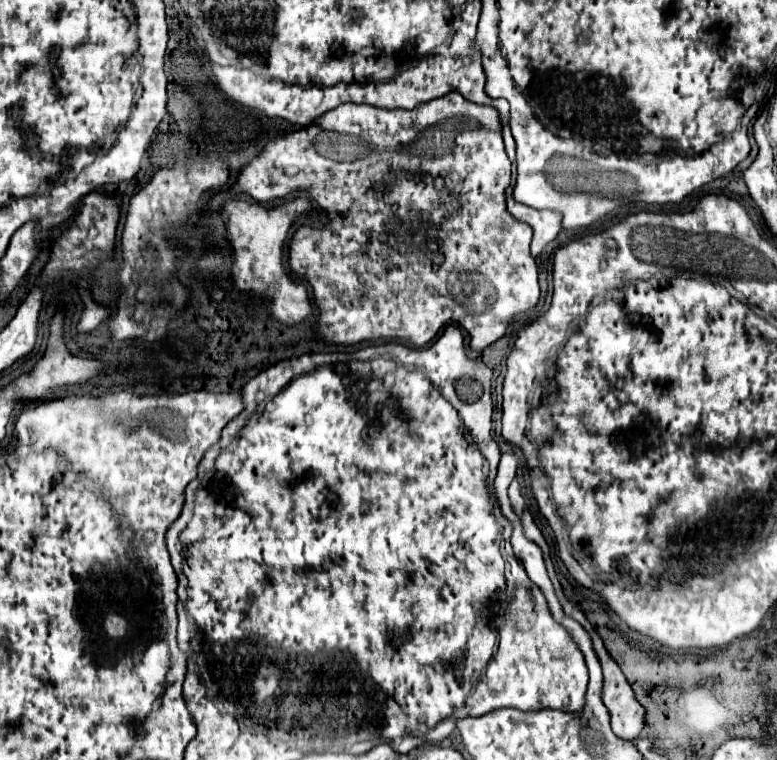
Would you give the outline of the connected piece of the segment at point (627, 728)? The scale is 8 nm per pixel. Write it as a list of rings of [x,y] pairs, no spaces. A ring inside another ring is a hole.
[[[582,621],[582,627],[592,637],[594,651],[604,669],[602,701],[612,715],[612,731],[622,739],[634,741],[646,725],[646,709],[638,703],[630,683],[626,683],[624,673],[620,671],[616,661],[608,655],[608,651],[604,649],[604,643],[602,643],[600,635],[594,631],[594,627],[590,623],[586,625],[584,621]]]

